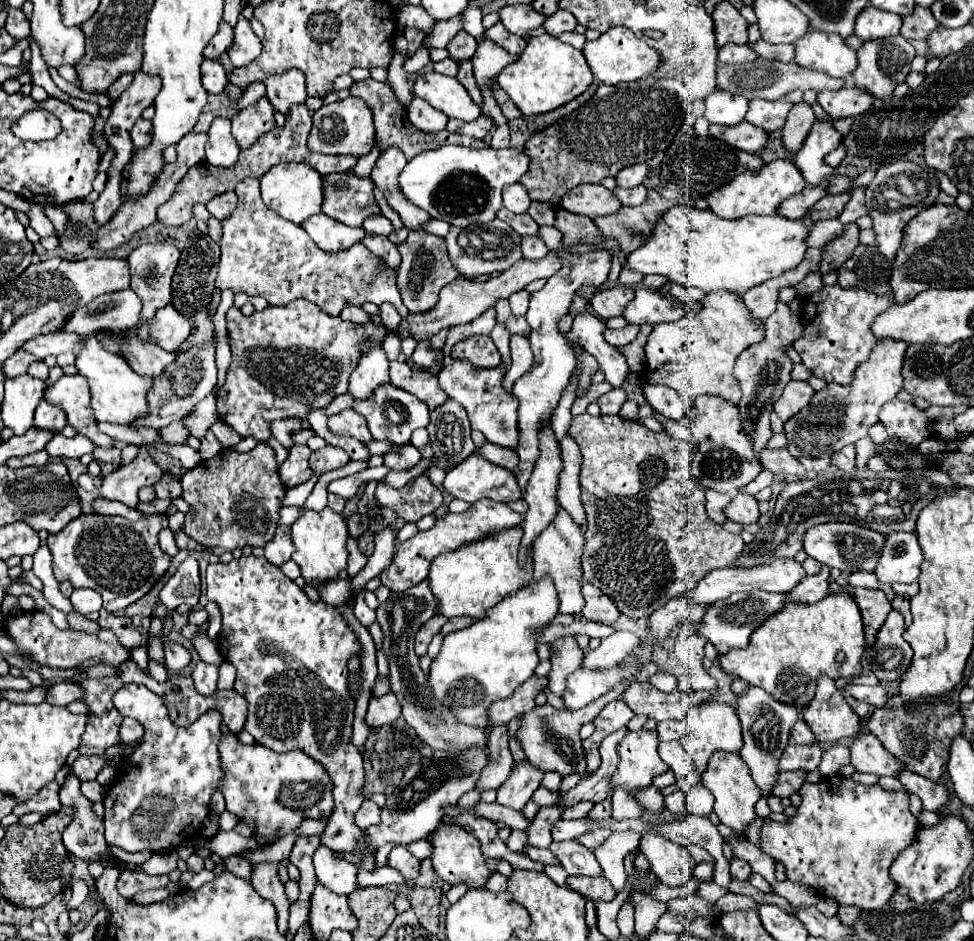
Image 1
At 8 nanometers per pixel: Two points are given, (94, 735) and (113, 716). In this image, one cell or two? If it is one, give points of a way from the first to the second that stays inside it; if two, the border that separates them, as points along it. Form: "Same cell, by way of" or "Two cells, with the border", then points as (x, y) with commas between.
Same cell, by way of (105, 727)

